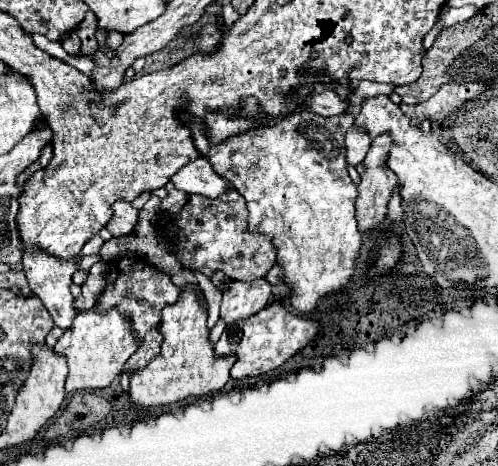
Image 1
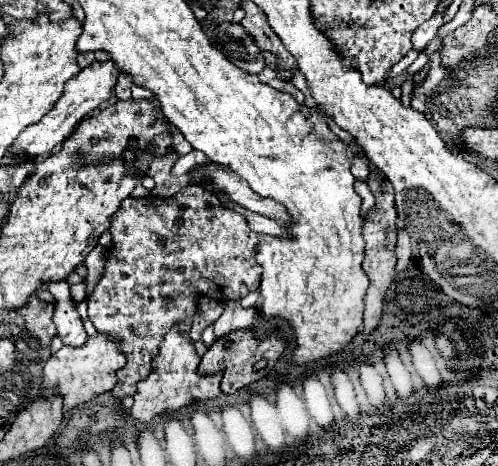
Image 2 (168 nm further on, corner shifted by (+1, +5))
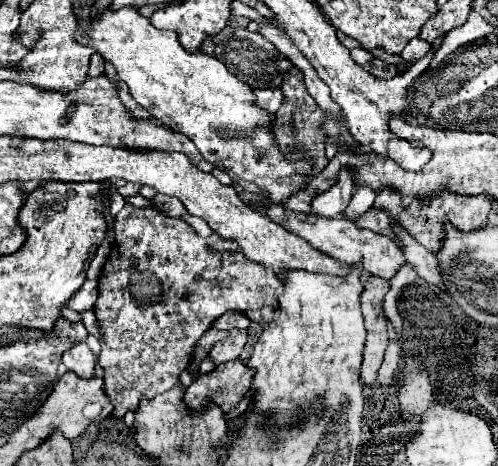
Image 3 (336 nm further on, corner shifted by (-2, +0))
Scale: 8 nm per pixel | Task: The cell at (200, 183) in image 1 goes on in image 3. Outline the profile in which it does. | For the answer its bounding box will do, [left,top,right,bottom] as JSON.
[253,204,407,280]

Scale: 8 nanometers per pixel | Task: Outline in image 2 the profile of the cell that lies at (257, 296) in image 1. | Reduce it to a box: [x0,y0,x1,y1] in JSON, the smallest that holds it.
[214,299,256,337]

